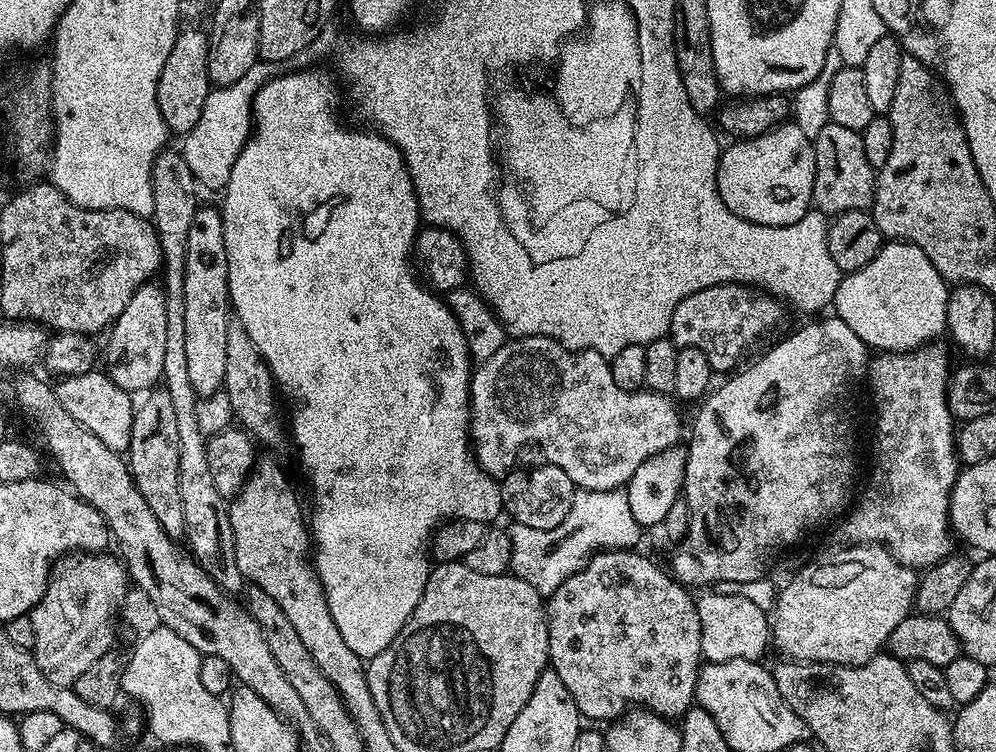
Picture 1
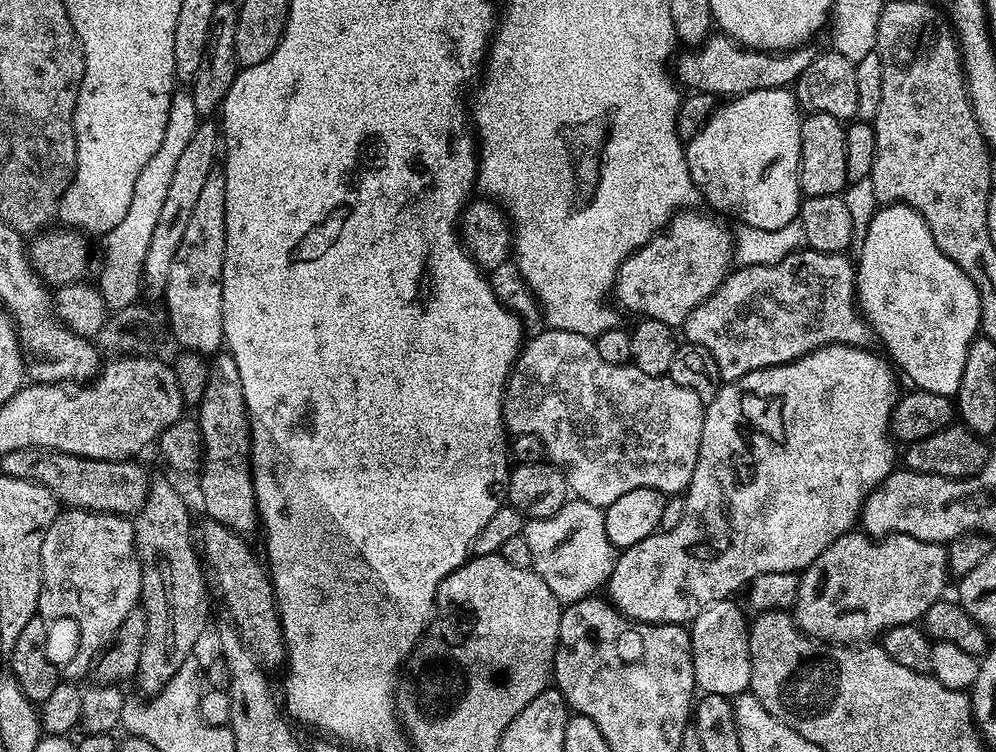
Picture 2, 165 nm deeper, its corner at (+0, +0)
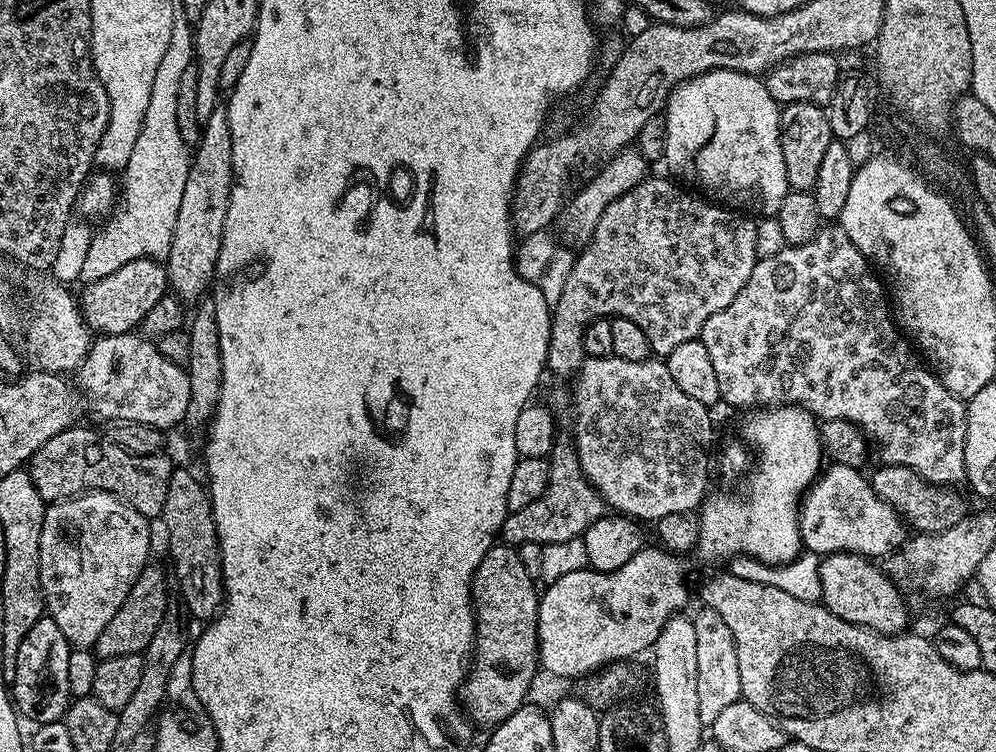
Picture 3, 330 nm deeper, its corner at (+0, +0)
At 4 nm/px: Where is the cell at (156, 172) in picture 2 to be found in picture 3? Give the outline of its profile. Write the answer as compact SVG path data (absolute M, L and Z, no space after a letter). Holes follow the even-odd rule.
M177 6L174 30L154 77L146 118L142 118L142 130L138 130L130 162L126 162L122 170L124 184L122 180L118 207L107 221L109 224L93 235L90 250L86 250L86 263L82 265L80 275L84 284L93 284L98 278L106 278L106 274L114 274L118 266L126 266L126 262L134 262L134 258L149 256L152 260L167 261L170 242L174 242L174 222L178 222L178 209L182 206L182 193L186 190L186 178L192 165L190 145L178 130L178 85L182 83L184 71L193 67L195 59L193 25L184 9Z

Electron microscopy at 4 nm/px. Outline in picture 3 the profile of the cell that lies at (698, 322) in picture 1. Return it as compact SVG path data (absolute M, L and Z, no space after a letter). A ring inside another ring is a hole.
M824 226L804 245L785 246L782 250L778 250L778 254L760 256L750 278L746 278L746 286L742 286L742 290L738 290L738 298L734 298L734 302L730 302L730 306L726 306L726 310L718 310L718 314L710 314L710 318L706 318L706 326L702 326L698 339L703 342L706 351L710 353L710 362L713 364L714 374L718 378L720 399L725 405L728 403L740 408L739 410L752 410L757 406L794 404L807 408L813 416L821 421L848 420L851 424L860 425L861 432L871 437L875 443L876 440L880 443L881 457L879 459L883 463L906 466L917 472L923 480L927 480L930 484L960 486L965 483L966 410L968 405L954 394L950 394L950 390L946 390L946 386L942 386L935 371L917 355L913 345L902 335L901 329L897 327L890 315L890 300L886 295L886 288L881 277L874 271L869 260L858 250L858 246L854 246L854 242L850 242L844 228Z

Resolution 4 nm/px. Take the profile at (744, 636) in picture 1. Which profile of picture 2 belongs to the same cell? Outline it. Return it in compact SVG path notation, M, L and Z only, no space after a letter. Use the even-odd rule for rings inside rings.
M735 599L710 602L702 614L692 619L692 661L697 689L701 693L722 694L735 698L741 692L749 691L750 682L750 642L748 641L749 617L744 617L745 609L736 605Z

